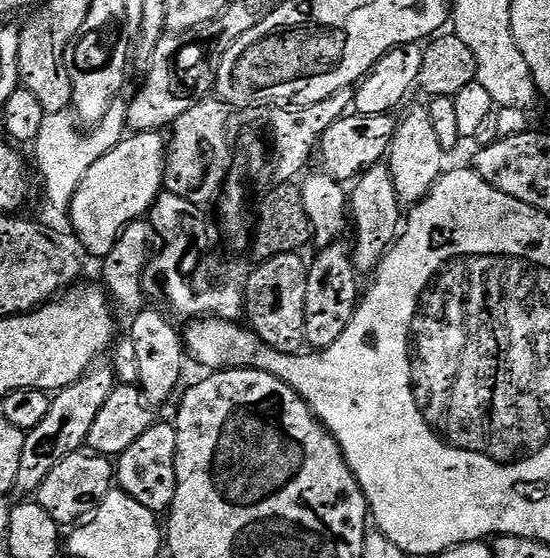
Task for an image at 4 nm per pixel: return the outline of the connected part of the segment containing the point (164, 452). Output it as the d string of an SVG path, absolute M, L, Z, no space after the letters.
M155 422L151 424L128 450L124 450L116 460L116 484L128 493L140 506L148 506L156 514L162 514L170 507L176 494L176 430L173 423Z

